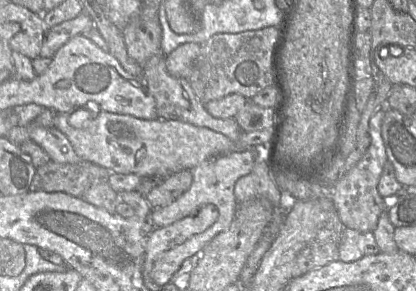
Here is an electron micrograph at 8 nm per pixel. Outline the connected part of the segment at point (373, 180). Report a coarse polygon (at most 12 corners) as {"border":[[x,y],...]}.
{"border":[[386,108],[370,118],[371,143],[333,187],[344,227],[373,233],[389,207],[377,189],[388,161]]}

